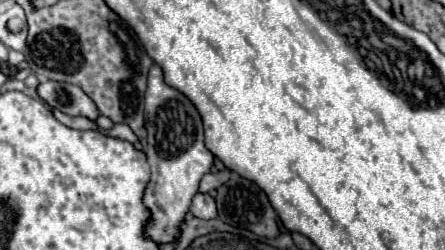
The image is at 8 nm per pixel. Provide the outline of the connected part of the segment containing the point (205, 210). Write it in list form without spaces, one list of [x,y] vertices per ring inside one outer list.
[[[196,193],[190,205],[190,211],[198,219],[214,219],[216,217],[216,203],[210,193]]]

